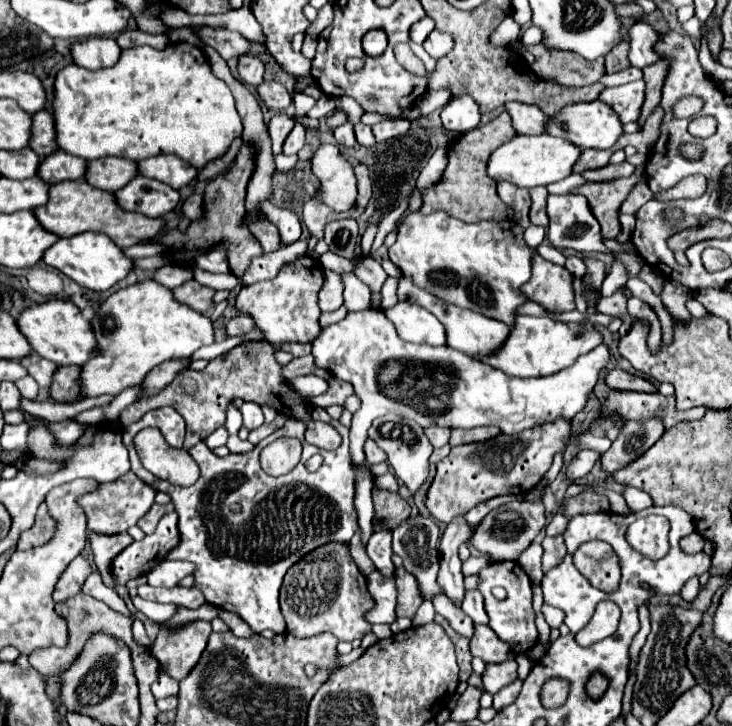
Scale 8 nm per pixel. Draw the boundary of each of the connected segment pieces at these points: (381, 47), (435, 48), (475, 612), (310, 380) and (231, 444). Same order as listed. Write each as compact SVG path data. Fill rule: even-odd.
M370 30L362 38L362 48L372 58L380 56L386 50L386 46L388 46L388 36L386 36L384 30Z
M434 30L434 32L426 38L426 42L424 42L424 50L426 50L434 60L446 56L446 54L452 50L452 46L454 46L452 38L450 38L448 34L438 32L438 30Z
M478 590L464 594L462 610L474 620L474 624L488 624L488 614L484 610L484 598Z
M315 375L300 376L288 382L298 394L305 398L312 398L326 392L328 382Z
M230 436L226 446L228 446L228 450L230 450L230 452L248 452L248 450L252 450L252 448L254 448L248 440L240 440L238 436Z

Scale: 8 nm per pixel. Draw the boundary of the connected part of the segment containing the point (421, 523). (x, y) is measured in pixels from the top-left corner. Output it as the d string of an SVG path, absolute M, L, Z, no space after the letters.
M410 516L406 522L402 522L398 528L394 528L394 552L404 560L404 568L410 570L420 584L420 594L424 600L432 600L442 592L442 586L438 584L438 568L440 568L440 556L438 556L438 538L440 528L434 522L432 516Z

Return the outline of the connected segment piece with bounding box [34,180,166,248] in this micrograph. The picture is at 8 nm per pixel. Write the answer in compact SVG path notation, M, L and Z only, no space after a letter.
M78 180L60 182L60 184L50 186L48 204L42 208L36 208L34 214L48 232L54 232L62 238L76 236L86 230L94 230L94 232L108 234L122 248L134 246L140 242L152 242L158 236L162 236L162 232L166 228L164 218L148 218L148 216L140 216L138 212L126 212L126 210L118 208L112 192L94 188L84 180L82 182L78 182Z

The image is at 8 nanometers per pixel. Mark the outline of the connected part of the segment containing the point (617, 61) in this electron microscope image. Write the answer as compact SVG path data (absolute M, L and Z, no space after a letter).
M622 42L614 48L614 52L610 52L606 56L607 73L615 73L620 70L630 67L628 62L628 50L630 50L630 44L628 42Z

